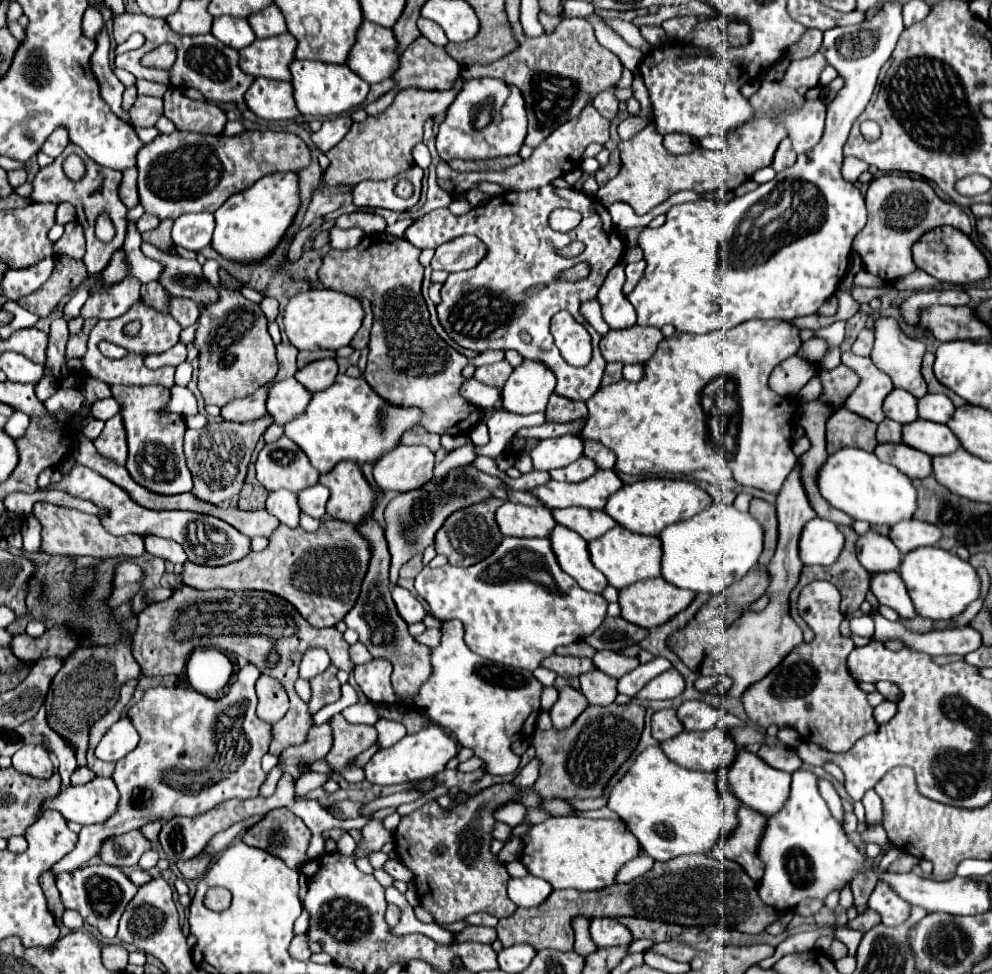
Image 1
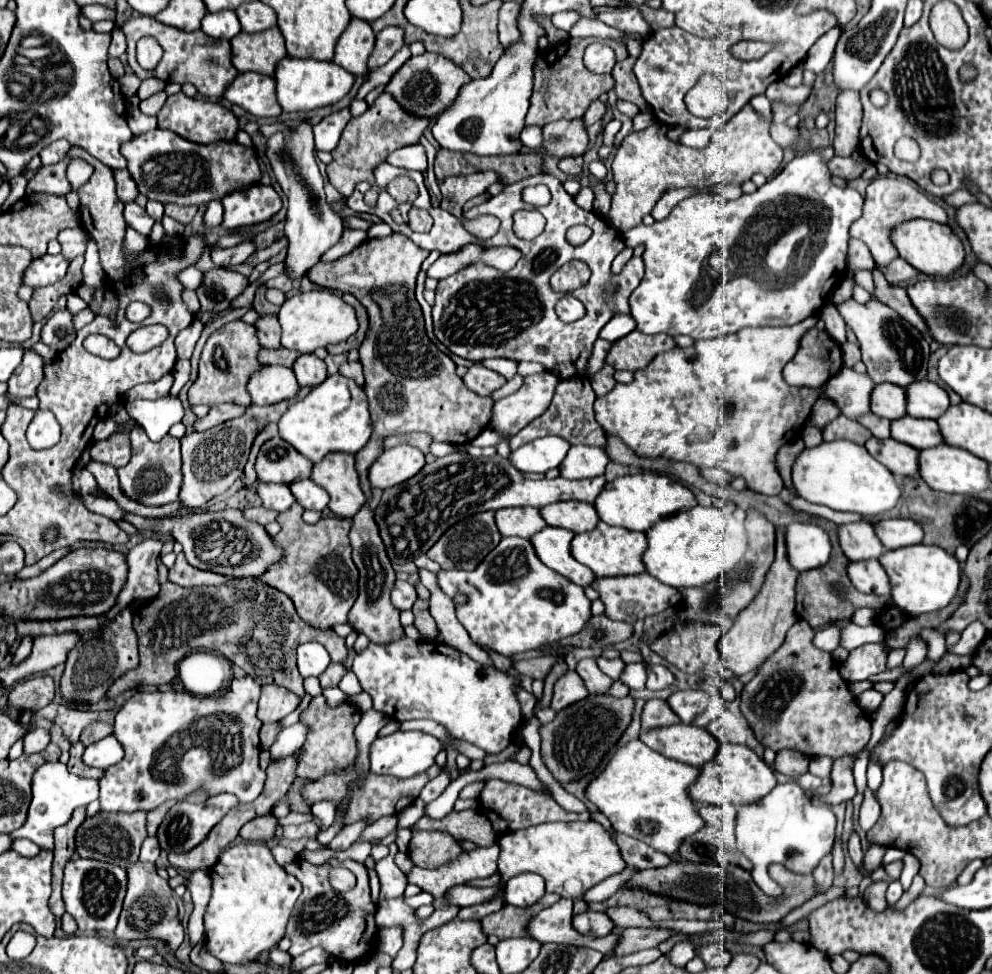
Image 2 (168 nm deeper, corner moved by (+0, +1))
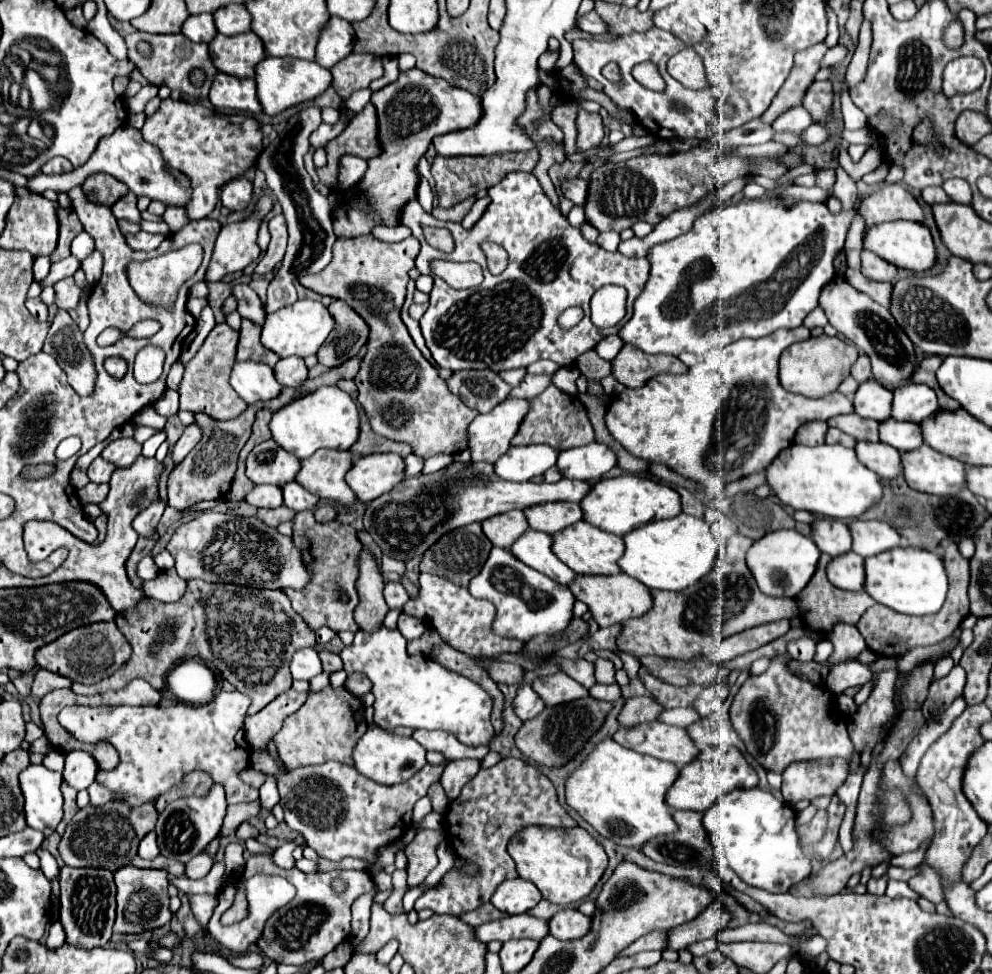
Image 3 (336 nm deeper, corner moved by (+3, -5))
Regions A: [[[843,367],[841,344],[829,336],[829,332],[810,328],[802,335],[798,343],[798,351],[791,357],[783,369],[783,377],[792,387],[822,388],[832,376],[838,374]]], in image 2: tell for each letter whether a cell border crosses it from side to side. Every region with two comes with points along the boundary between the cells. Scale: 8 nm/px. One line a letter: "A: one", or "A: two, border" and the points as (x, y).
A: one

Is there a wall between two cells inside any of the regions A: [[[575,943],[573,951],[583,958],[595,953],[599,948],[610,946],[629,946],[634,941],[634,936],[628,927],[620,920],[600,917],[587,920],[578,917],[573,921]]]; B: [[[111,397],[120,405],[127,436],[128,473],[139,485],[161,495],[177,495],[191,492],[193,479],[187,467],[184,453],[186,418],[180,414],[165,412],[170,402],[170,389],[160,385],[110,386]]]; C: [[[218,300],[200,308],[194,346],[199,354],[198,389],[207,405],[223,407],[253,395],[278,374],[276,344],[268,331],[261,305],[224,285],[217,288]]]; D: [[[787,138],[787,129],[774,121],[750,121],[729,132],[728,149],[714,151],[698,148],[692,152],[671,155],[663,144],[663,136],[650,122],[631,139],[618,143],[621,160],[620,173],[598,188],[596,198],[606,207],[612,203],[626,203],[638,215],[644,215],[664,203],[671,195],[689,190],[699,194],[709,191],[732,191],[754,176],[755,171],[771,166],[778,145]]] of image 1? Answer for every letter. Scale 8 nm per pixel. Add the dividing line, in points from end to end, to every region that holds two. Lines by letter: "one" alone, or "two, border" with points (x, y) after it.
A: two, border (590, 920), (588, 924), (590, 936), (599, 947)
B: one
C: one
D: one

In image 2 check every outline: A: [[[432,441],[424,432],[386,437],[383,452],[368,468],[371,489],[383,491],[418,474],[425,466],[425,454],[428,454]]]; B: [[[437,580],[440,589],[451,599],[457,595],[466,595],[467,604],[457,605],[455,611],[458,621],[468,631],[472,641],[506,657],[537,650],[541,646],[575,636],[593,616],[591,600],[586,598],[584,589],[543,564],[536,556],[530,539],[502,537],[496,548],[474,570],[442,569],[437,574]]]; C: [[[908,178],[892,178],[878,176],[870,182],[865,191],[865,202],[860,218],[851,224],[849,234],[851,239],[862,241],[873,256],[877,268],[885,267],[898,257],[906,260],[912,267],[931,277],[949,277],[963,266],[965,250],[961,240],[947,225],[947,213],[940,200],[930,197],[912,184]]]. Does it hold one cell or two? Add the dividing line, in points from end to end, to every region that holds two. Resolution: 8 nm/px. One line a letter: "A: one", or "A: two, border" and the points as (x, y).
A: two, border (383, 449), (399, 443), (405, 443), (417, 447), (424, 455)
B: one
C: two, border (946, 224), (923, 217), (907, 219), (898, 223), (889, 232), (889, 239), (899, 256)

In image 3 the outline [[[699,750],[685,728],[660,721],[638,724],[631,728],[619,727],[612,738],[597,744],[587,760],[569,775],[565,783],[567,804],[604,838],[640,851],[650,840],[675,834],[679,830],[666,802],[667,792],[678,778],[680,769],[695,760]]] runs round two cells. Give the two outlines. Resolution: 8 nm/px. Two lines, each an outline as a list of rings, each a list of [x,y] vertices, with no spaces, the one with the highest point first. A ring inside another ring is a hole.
[[[655,721],[631,728],[619,727],[612,740],[635,752],[670,762],[683,769],[699,755],[687,729]]]
[[[608,738],[597,744],[587,760],[569,775],[565,783],[566,801],[601,836],[623,847],[640,851],[650,840],[675,834],[679,830],[666,802],[667,792],[675,783],[679,772],[680,769],[675,764],[635,752]]]

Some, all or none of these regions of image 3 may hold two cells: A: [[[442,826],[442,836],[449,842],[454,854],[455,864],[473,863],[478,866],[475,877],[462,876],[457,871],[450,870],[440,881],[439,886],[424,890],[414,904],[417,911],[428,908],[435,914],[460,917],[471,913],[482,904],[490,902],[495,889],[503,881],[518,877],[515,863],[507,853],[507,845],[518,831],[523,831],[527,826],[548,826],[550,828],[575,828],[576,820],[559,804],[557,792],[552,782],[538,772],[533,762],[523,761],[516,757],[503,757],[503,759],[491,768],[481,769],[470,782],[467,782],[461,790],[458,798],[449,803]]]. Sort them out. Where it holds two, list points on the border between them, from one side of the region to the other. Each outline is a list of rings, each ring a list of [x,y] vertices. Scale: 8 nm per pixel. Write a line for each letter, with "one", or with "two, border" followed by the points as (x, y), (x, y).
A: one

